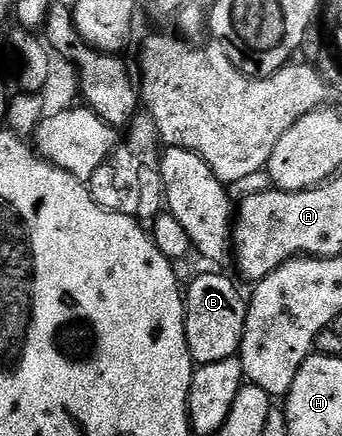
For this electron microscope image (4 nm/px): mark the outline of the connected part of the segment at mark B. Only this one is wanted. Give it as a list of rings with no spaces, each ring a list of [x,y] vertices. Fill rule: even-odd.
[[[200,274],[193,280],[189,286],[186,286],[186,297],[184,298],[184,331],[186,332],[186,344],[188,351],[196,366],[205,366],[206,364],[218,364],[218,360],[226,360],[227,358],[237,357],[240,353],[240,345],[242,344],[242,332],[246,328],[246,312],[248,304],[245,295],[240,295],[240,290],[227,278],[224,274]]]

